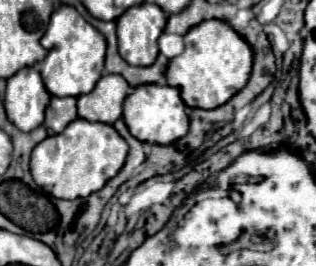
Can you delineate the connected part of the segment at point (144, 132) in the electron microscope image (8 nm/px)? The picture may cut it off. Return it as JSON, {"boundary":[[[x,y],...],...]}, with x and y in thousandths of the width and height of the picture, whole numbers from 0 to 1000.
{"boundary":[[[449,316],[424,331],[424,346],[392,383],[392,459],[437,519],[443,534],[475,541],[544,541],[570,526],[595,496],[595,436],[589,436],[589,391],[576,383],[563,338],[544,323],[506,323],[506,316]]]}

